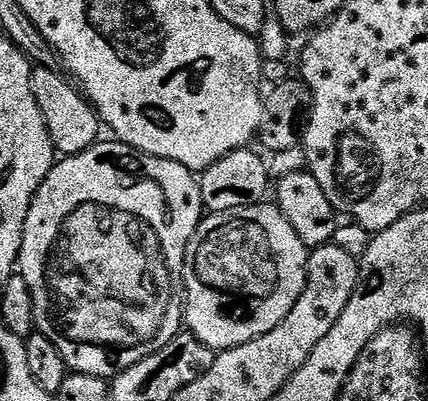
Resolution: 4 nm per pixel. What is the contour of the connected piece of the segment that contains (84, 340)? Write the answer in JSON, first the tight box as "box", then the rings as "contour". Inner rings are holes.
{"box":[19,141,203,380],"contour":[[[98,141],[83,153],[54,162],[53,168],[49,170],[49,176],[33,196],[33,204],[27,213],[27,221],[23,229],[23,245],[19,260],[19,273],[27,281],[27,289],[31,289],[36,330],[51,341],[55,341],[55,349],[63,353],[70,372],[78,371],[84,375],[108,380],[123,373],[123,369],[131,369],[131,365],[143,361],[143,357],[151,357],[151,353],[163,349],[167,341],[182,334],[185,318],[185,254],[187,245],[203,218],[201,185],[194,172],[188,171],[186,167],[175,161],[167,161],[136,151],[135,148],[120,141],[112,142]]]}

